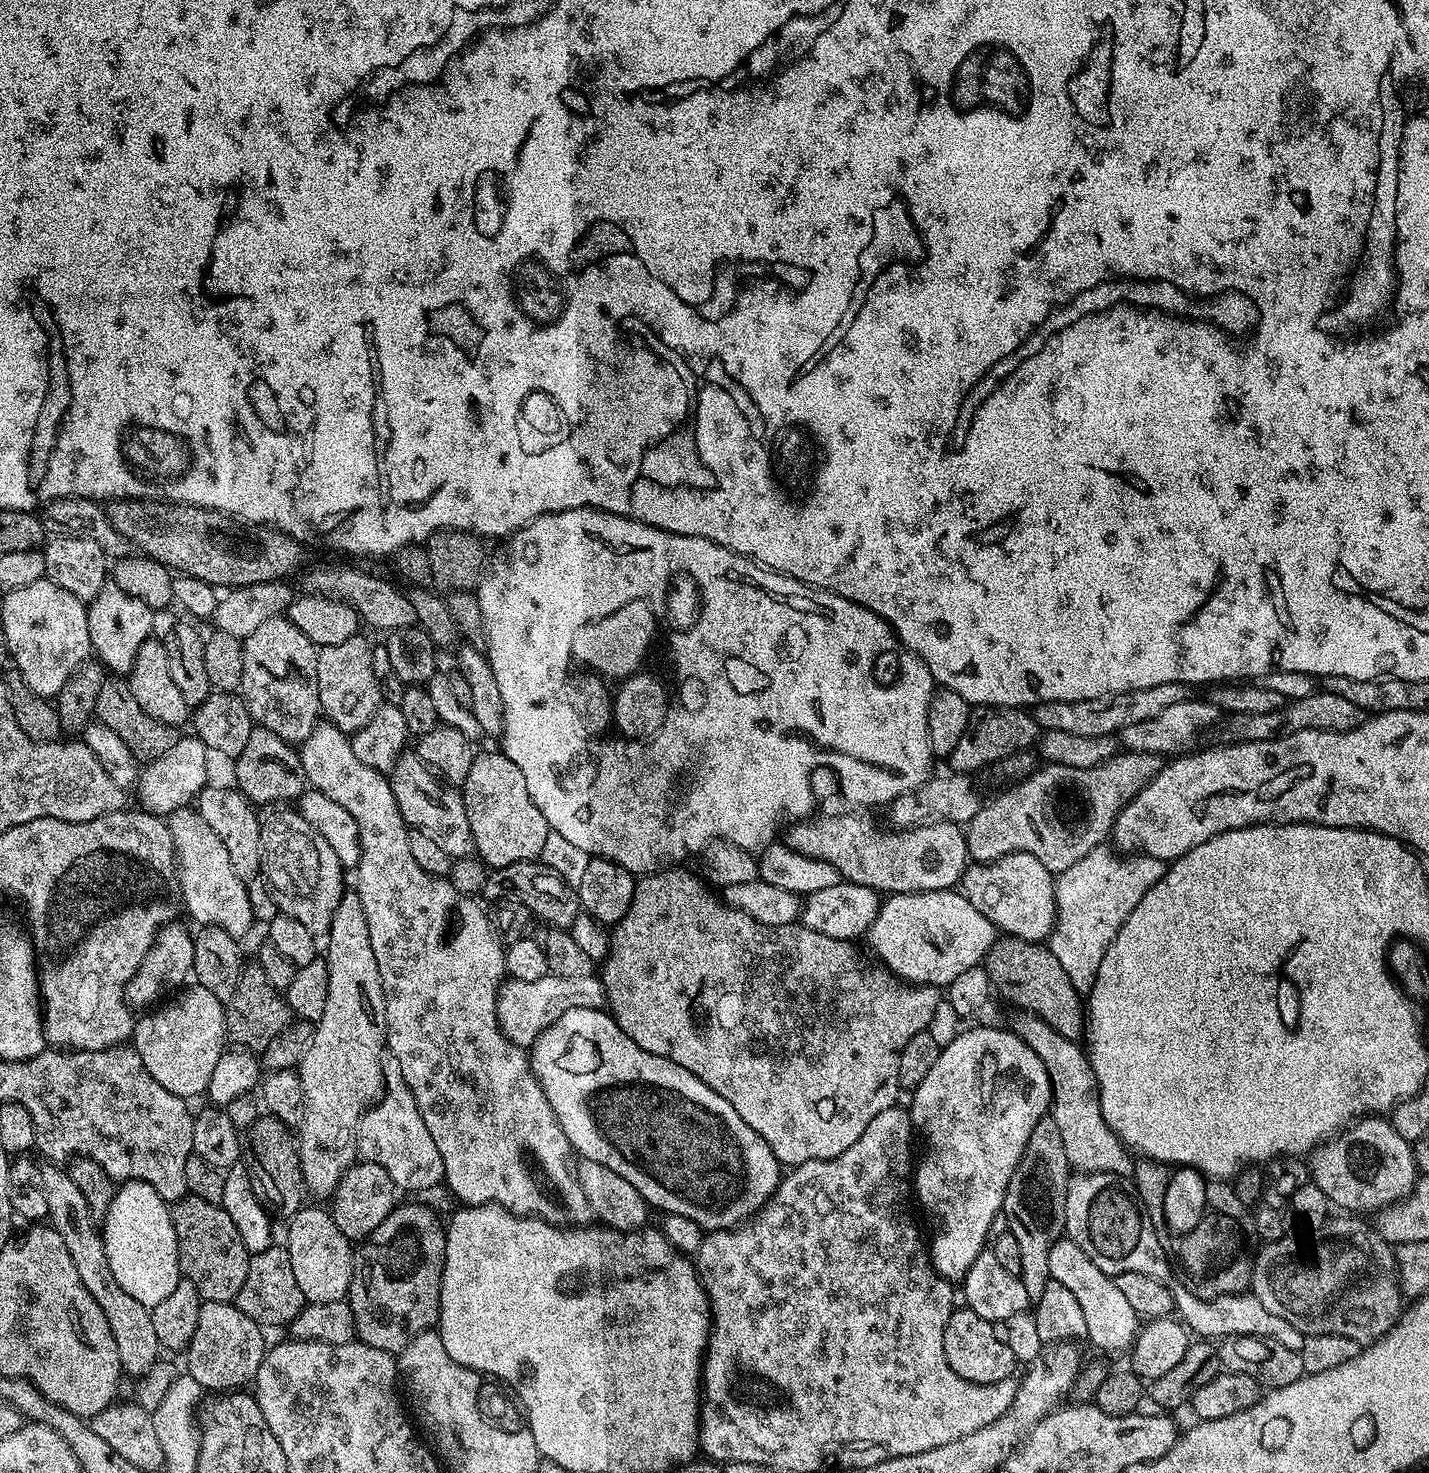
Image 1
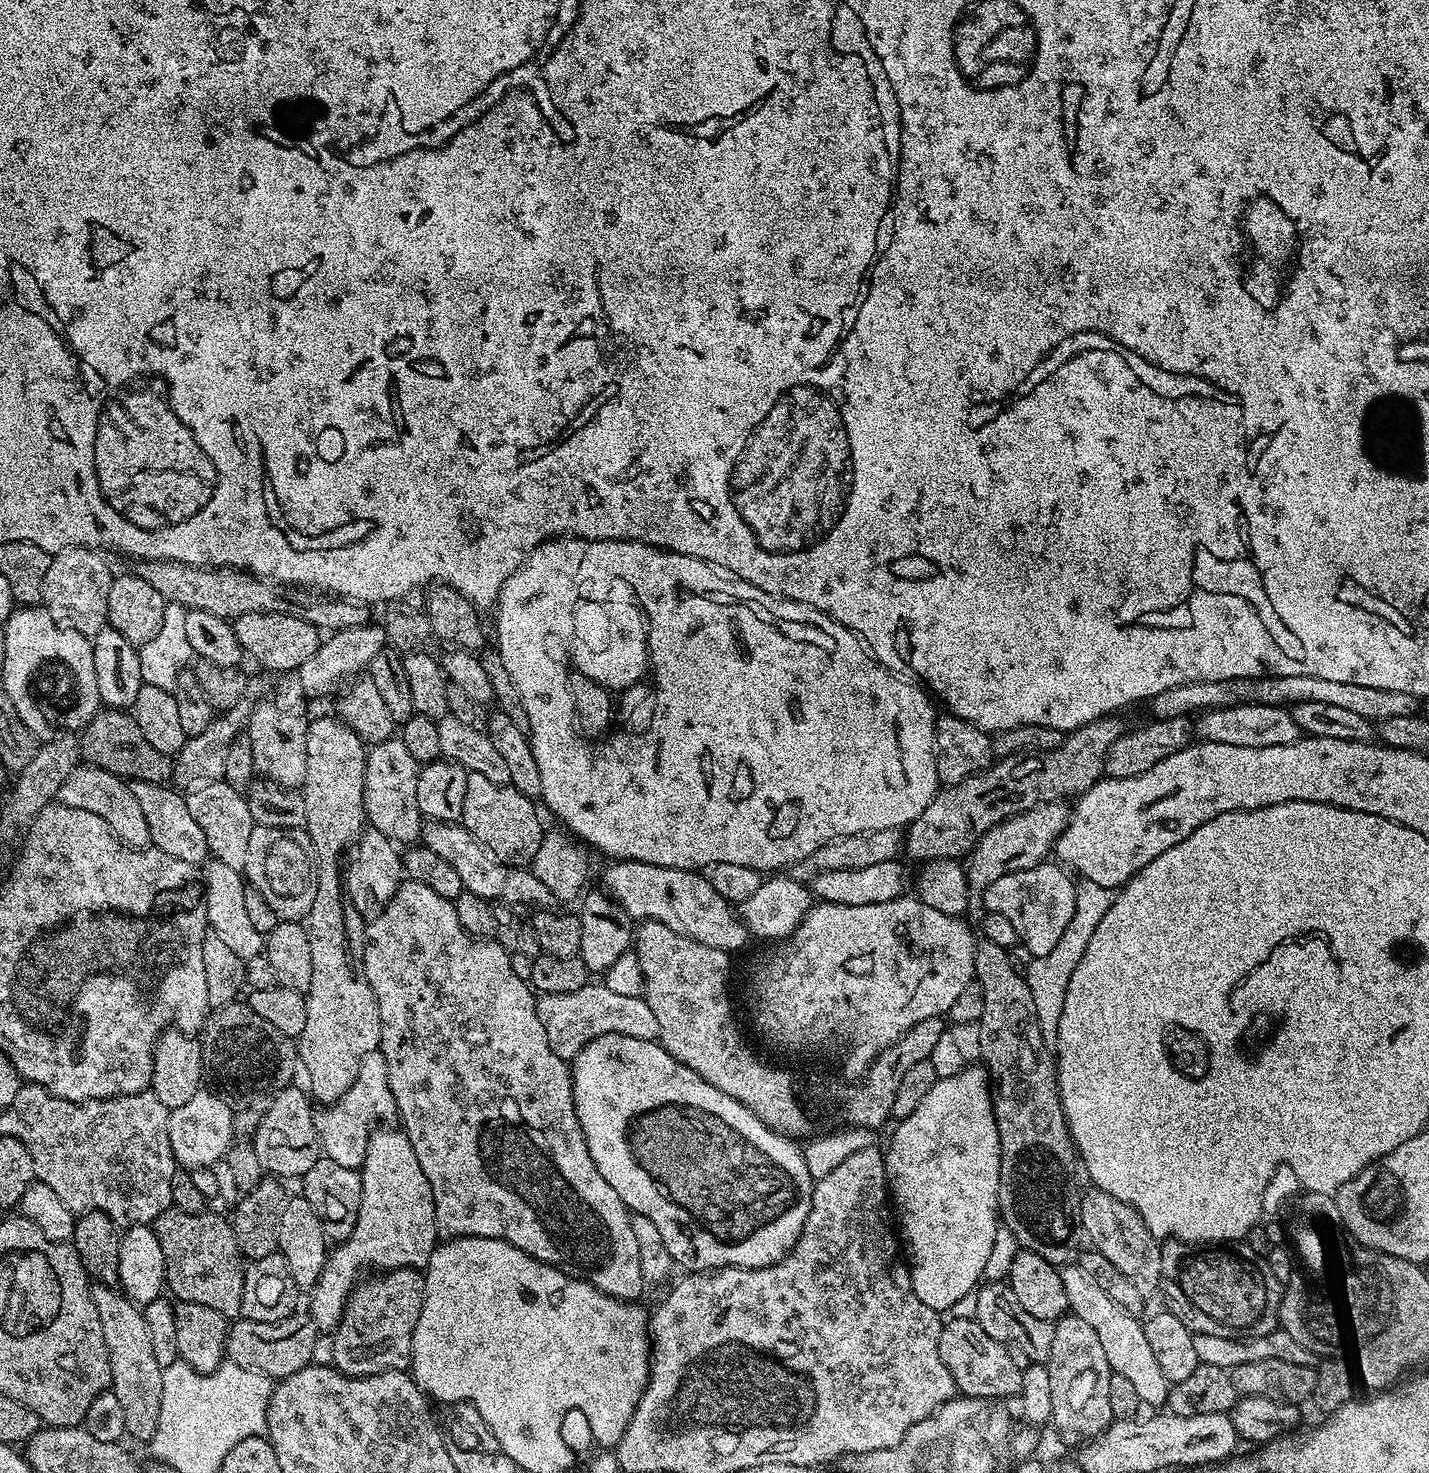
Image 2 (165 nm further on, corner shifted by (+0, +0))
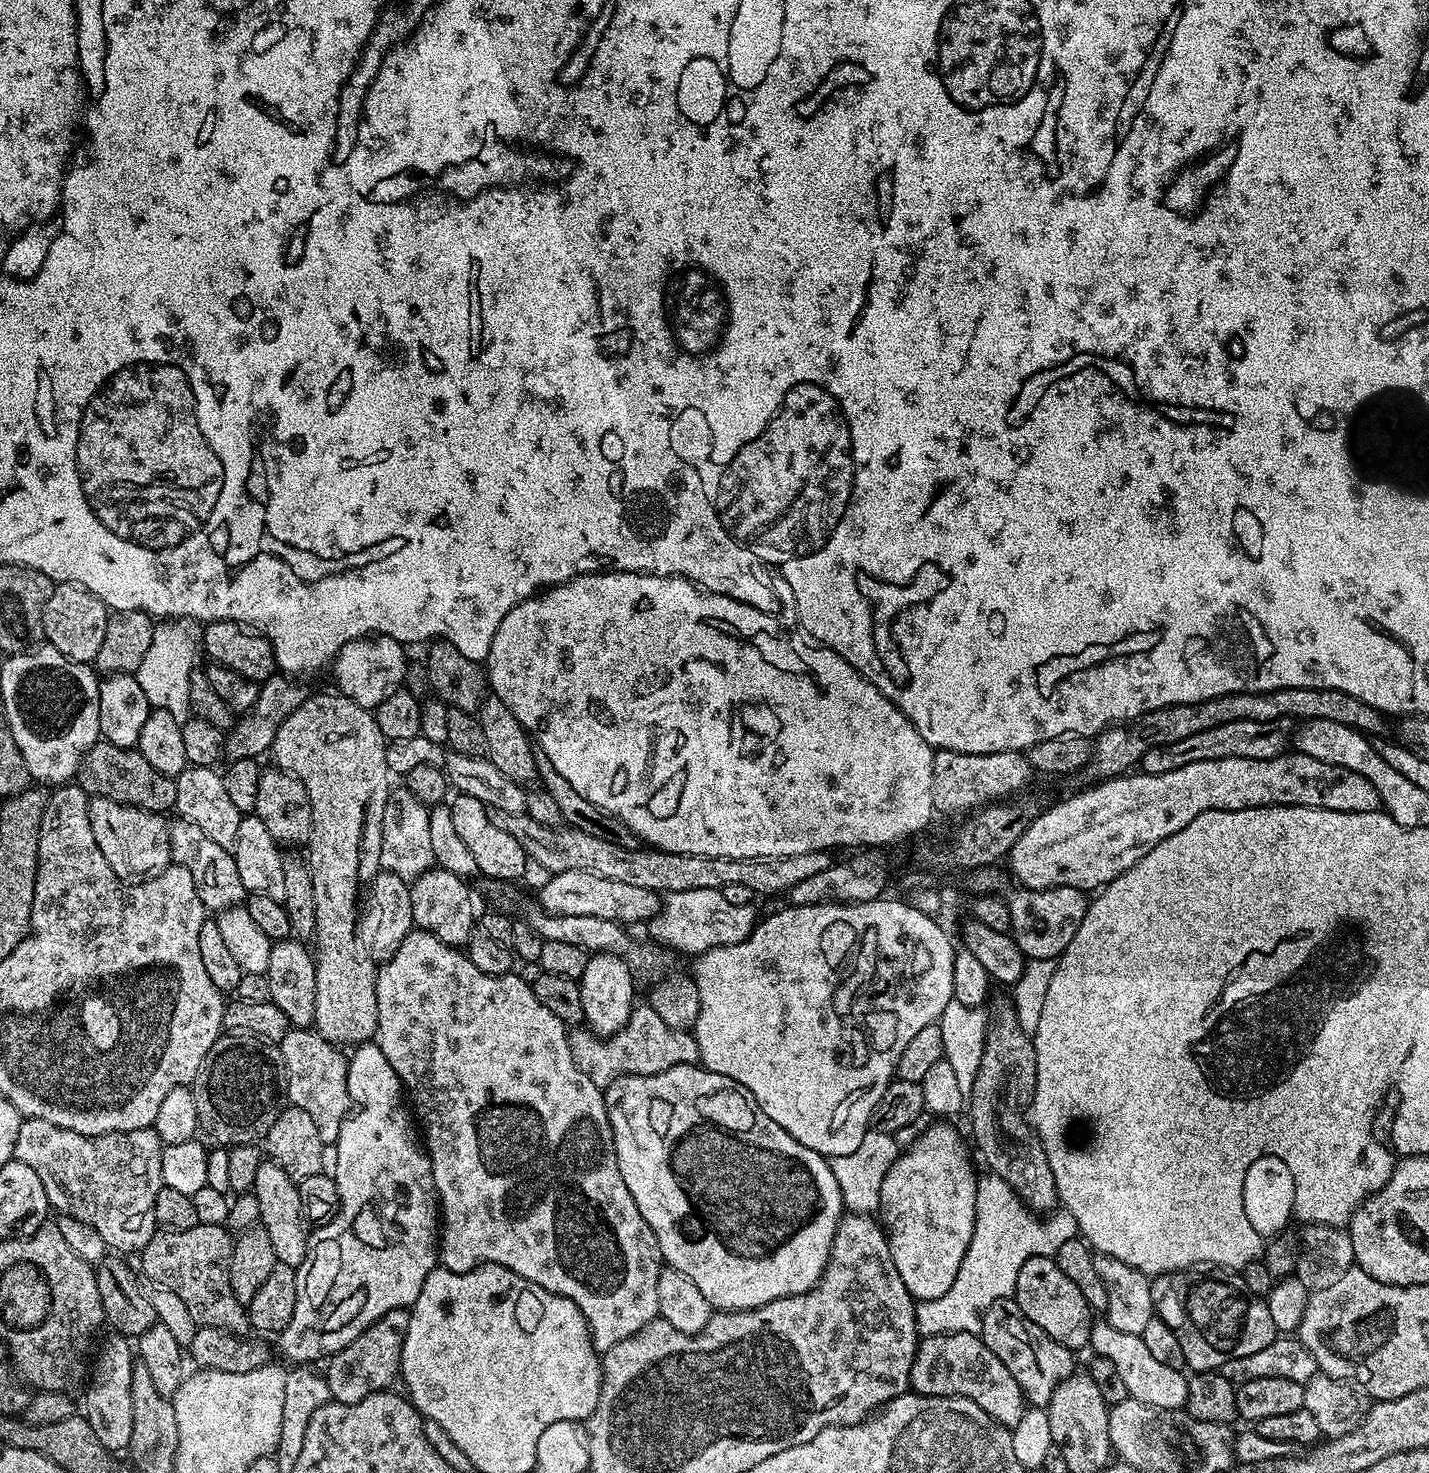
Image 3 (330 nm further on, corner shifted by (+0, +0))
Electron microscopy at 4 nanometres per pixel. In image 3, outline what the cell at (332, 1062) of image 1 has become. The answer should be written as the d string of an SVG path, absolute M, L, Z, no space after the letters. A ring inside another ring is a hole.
M333 694L333 696L309 695L305 698L302 706L298 706L298 710L294 710L294 714L290 714L290 718L286 718L286 722L282 722L282 726L278 726L276 737L270 749L270 756L273 756L273 758L280 763L277 765L279 765L283 771L300 780L302 786L306 786L308 797L310 798L310 806L312 807L312 834L310 843L307 845L307 848L309 848L308 852L306 851L306 863L312 875L312 881L314 882L314 922L316 923L316 935L314 937L314 959L316 962L314 1028L315 1031L320 1033L322 1039L328 1040L337 1046L345 1046L344 1044L359 1046L371 1041L373 1037L375 1037L376 1027L378 1026L378 1002L376 1001L377 965L364 953L364 949L360 947L360 937L358 935L358 901L362 896L362 884L360 888L360 843L364 840L364 811L367 810L368 803L371 802L372 796L380 795L380 798L384 798L387 797L390 791L390 785L388 785L390 773L386 766L387 749L388 744L378 728L375 715L373 715L369 709L355 704L349 696L341 696L339 694Z

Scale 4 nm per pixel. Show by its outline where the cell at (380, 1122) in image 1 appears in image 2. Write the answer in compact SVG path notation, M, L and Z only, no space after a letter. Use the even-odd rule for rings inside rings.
M378 1050L362 1058L362 1066L358 1066L358 1074L350 1090L346 1090L342 1098L338 1098L331 1106L317 1107L312 1113L321 1153L338 1162L338 1166L354 1169L359 1169L364 1163L364 1153L368 1151L368 1137L374 1126L381 1122L395 1121L397 1116L394 1094L388 1081L386 1058Z

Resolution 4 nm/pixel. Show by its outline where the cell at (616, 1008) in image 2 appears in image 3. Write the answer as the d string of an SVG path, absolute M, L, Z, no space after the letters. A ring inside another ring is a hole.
M648 1002L637 1003L622 1030L601 1038L584 1026L569 1031L568 1041L576 1065L601 1090L620 1076L649 1076L679 1064L696 1064L700 1059L698 1042L691 1031L676 1031L666 1026Z

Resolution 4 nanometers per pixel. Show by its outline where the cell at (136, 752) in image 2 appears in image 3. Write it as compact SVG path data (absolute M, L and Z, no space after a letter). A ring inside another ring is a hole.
M101 739L84 755L78 783L89 797L110 798L119 804L129 804L147 812L168 814L176 806L176 781L173 777L154 770L136 748L119 748L105 739Z

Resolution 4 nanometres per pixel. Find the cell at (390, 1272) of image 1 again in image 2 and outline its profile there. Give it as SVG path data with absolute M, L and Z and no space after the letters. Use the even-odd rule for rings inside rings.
M394 1268L385 1271L384 1276L372 1280L369 1284L357 1283L348 1294L348 1305L340 1324L331 1333L332 1360L331 1367L347 1376L373 1376L383 1372L402 1372L412 1363L412 1339L414 1326L418 1326L418 1314L422 1314L424 1301L424 1274L414 1268Z

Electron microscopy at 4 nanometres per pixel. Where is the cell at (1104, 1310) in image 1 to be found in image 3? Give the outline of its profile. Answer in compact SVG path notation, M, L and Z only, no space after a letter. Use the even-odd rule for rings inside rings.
M1100 1318L1093 1323L1090 1348L1095 1355L1110 1358L1110 1363L1117 1368L1131 1399L1159 1408L1184 1408L1187 1405L1188 1376L1181 1369L1158 1362L1158 1358L1150 1354L1143 1336L1116 1330L1108 1324L1107 1319Z

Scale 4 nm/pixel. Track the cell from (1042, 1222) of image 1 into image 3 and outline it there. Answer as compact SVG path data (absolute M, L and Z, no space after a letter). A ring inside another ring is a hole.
M1007 995L994 1000L991 1001L982 1062L975 1065L976 1077L966 1100L966 1116L972 1119L972 1136L988 1163L987 1171L1004 1179L1033 1213L1048 1214L1057 1207L1060 1195L1054 1182L1054 1170L1050 1170L1050 1162L1046 1162L1046 1150L1042 1150L1042 1142L1026 1119L1036 1085L1032 1038L1019 1026L1012 1000Z

